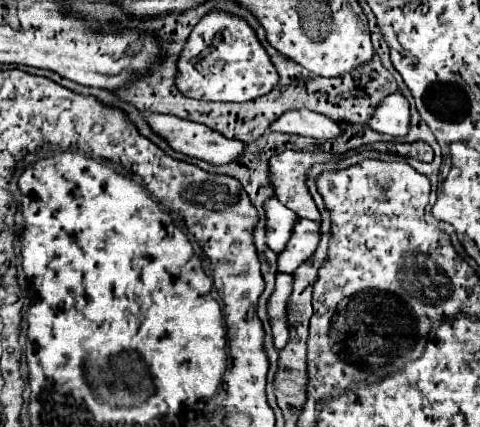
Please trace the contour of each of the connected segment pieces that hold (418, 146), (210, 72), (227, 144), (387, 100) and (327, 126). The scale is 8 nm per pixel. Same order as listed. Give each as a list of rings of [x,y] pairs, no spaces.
[[[416,141],[416,143],[398,143],[396,145],[396,153],[402,157],[414,157],[418,161],[426,161],[430,163],[434,159],[434,151],[428,143]]]
[[[224,11],[208,13],[190,33],[180,57],[176,87],[184,97],[204,101],[250,101],[266,95],[278,83],[276,67],[254,31],[236,15]]]
[[[150,113],[150,115],[146,115],[146,123],[174,151],[178,151],[182,155],[188,155],[188,157],[194,157],[194,159],[202,159],[202,161],[212,163],[212,165],[226,165],[226,163],[234,161],[236,157],[240,157],[240,153],[244,149],[244,143],[240,143],[236,139],[224,139],[224,135],[216,135],[216,131],[212,131],[212,129],[200,125],[200,123],[188,123],[186,119],[176,119],[172,115]]]
[[[400,91],[390,93],[388,97],[384,97],[376,105],[376,109],[374,109],[374,113],[368,121],[368,125],[374,131],[388,133],[392,137],[406,135],[408,133],[408,123],[410,123],[410,107],[408,107],[406,97]]]
[[[310,109],[286,111],[270,125],[270,129],[280,131],[280,133],[314,137],[314,139],[320,139],[320,141],[336,139],[342,133],[342,129],[336,121],[332,121],[326,115],[320,115],[316,111],[310,111]]]

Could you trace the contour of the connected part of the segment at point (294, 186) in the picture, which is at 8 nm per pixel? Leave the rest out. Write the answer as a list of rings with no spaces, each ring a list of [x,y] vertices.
[[[284,151],[268,161],[268,177],[274,189],[274,197],[288,209],[296,211],[298,217],[310,221],[318,221],[320,213],[314,205],[314,199],[308,195],[304,175],[308,167],[318,161],[326,161],[326,155],[308,151]]]

